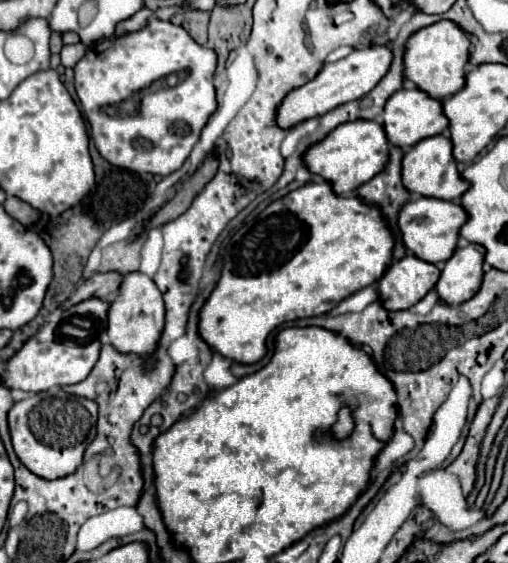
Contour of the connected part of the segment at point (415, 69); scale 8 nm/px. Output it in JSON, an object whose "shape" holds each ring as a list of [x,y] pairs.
{"shape":[[[449,20],[435,22],[425,26],[409,36],[403,52],[403,78],[413,82],[419,90],[429,94],[431,98],[443,100],[449,94],[455,94],[465,84],[465,64],[469,56],[469,38],[461,34],[457,26]]]}

